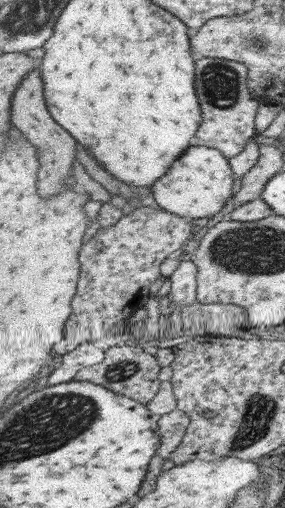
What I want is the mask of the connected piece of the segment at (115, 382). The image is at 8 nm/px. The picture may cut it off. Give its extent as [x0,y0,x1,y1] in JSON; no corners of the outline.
[76,345,163,405]

